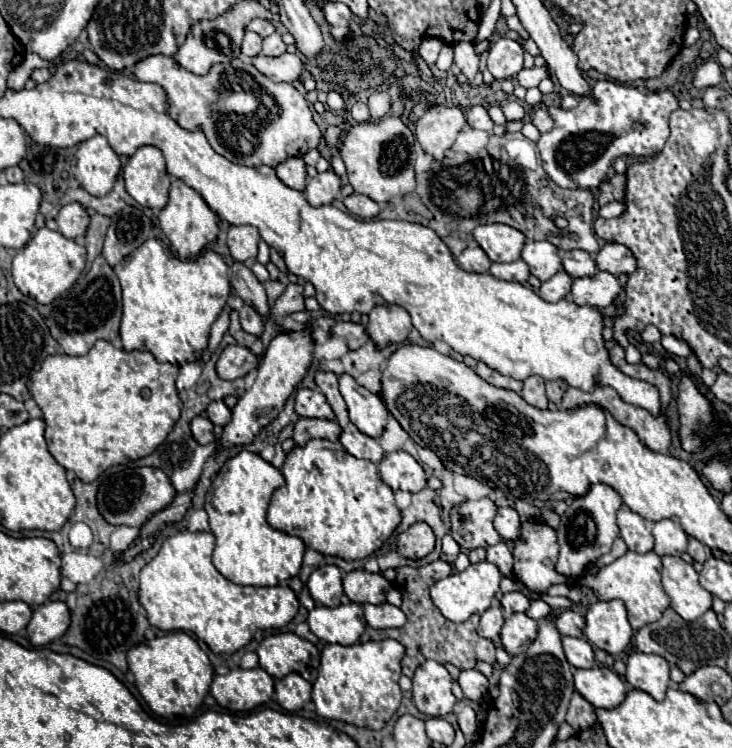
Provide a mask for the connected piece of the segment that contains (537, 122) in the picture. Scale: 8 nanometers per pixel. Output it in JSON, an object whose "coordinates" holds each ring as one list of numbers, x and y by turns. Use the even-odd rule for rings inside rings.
{"coordinates":[[540,106,540,108,534,110,534,114,532,114,532,124,534,124,540,132,550,132,550,130,554,128,554,120,552,120,552,116,548,114,546,106]]}

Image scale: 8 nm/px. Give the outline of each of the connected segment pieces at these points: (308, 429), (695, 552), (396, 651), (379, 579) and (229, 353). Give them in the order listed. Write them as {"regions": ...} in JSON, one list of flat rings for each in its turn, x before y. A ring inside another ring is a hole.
{"regions":[[[300,418,294,426,294,442,304,444,304,432,310,438,328,438,338,440,342,434,342,428,336,420,322,420,322,418]],[[690,538,688,540,688,550,686,550,694,560,706,560,708,556,706,556,706,552,704,552,704,544,700,544,696,538]],[[380,640,366,644,328,644,320,656,318,678,312,690,312,702,322,718,350,722,354,726,366,726,380,730,398,710,402,700,402,690,398,680,402,676,400,662,406,648,398,640]],[[352,570,344,576,344,592,348,600,356,604,382,604,388,588,390,582,382,574]],[[226,346,218,358,216,372,224,380,236,380,236,378,244,378,248,372,258,370,258,366,260,366,260,358,248,348]]]}

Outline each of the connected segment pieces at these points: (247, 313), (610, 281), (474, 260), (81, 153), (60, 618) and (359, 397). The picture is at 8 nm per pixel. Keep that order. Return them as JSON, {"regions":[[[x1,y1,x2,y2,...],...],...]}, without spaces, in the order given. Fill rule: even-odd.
{"regions":[[[244,306,240,310,240,324,252,336,258,336,260,338,262,332,264,332,264,322,262,322,260,314,254,312,254,308,250,308,250,306]],[[596,272,590,278,574,278,572,300,580,306,594,306,602,310,616,300,620,290,622,286,616,276,610,272]],[[468,246,458,258,456,262,466,270,466,272,488,272,492,260,484,254,484,250,480,246]],[[94,136,78,146,76,180,92,196,106,196,120,172,120,158,104,136]],[[46,602,38,606,26,626,26,638,32,646,46,646,60,638,70,624,70,612,64,602]],[[340,374,338,384,340,384,340,394,348,406,350,422,360,432,380,438,388,414,382,400,372,392,368,392,366,388,362,388,350,374]]]}

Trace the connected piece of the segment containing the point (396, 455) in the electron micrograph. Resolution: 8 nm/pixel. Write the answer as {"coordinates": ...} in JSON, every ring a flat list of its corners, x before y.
{"coordinates":[[390,452,386,454,386,460,378,464,382,480,392,490,404,490,404,492,420,492,426,488,426,474,422,466,408,454,408,452]]}

